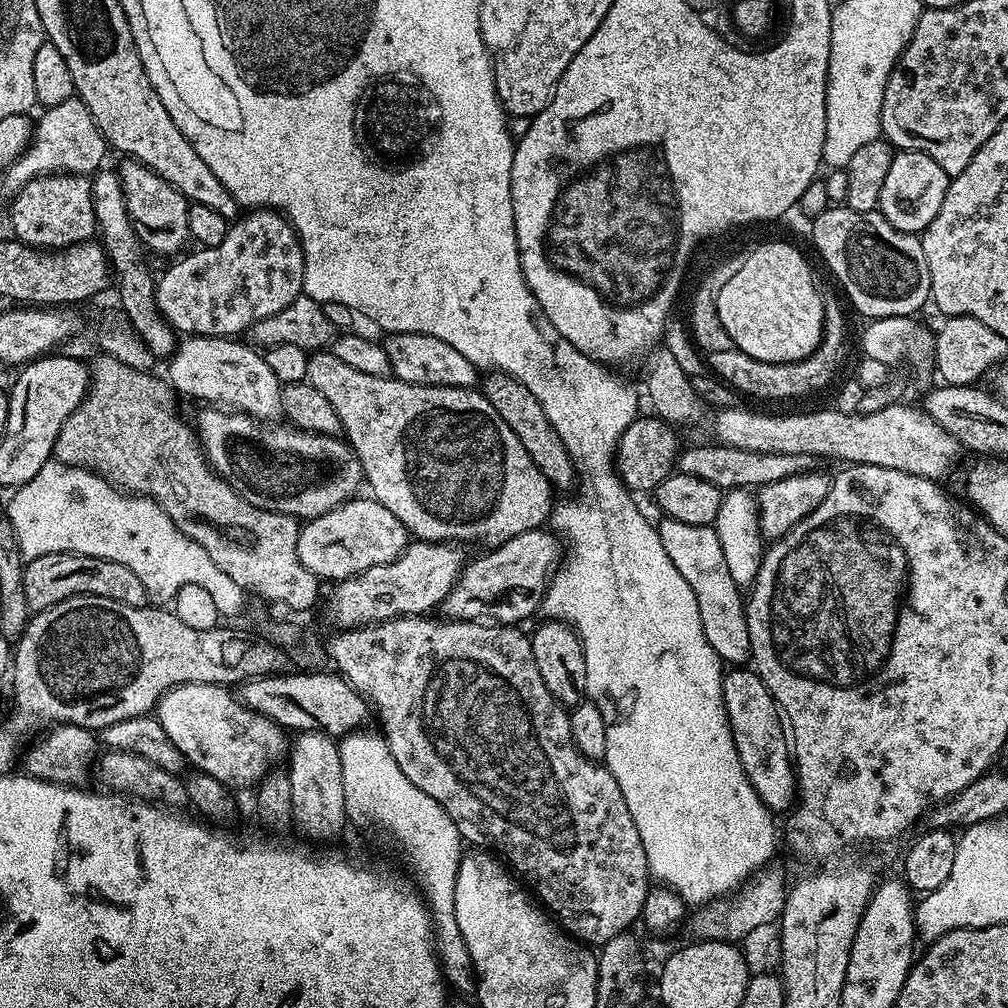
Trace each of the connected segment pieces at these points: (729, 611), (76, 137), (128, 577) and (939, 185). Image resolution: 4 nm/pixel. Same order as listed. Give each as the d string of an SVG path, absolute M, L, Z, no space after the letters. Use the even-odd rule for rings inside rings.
M673 518L659 521L660 541L670 554L670 562L678 566L678 574L694 590L698 602L698 614L702 618L702 628L710 646L720 655L721 661L732 664L748 664L752 643L748 633L748 613L745 601L741 598L742 589L730 578L726 570L726 554L722 554L722 542L718 542L715 527L707 524L687 524Z
M82 99L62 101L60 105L49 107L44 114L35 125L31 146L4 173L6 184L11 190L22 189L36 177L47 175L53 170L64 169L76 174L90 174L101 164L106 150L108 151L107 140Z
M55 552L39 556L23 565L24 597L33 613L47 613L58 602L71 596L101 596L131 608L147 608L150 597L146 586L134 575L134 570L126 570L122 562L110 562L93 556L79 556L76 552Z
M897 151L890 162L890 174L882 182L878 210L899 232L923 233L940 213L949 183L950 178L934 158L924 152Z

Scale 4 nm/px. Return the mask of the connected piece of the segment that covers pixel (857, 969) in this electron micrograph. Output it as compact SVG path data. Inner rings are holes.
M903 883L900 884L884 884L869 895L864 917L860 919L864 928L858 926L852 943L856 952L851 949L848 951L848 961L852 963L852 980L856 980L856 976L880 976L888 988L892 988L892 980L896 980L896 984L906 983L914 964L912 936L914 940L918 929L914 923L914 902L908 898L909 889Z

